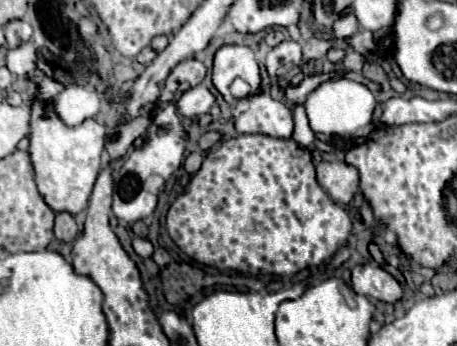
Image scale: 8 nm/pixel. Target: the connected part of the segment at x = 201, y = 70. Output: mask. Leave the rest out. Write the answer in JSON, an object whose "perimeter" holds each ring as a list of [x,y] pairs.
{"perimeter":[[[187,58],[181,64],[177,64],[171,74],[165,80],[165,86],[161,90],[161,102],[177,102],[181,98],[183,92],[187,92],[189,88],[197,86],[207,74],[207,68],[201,60],[197,58]]]}

